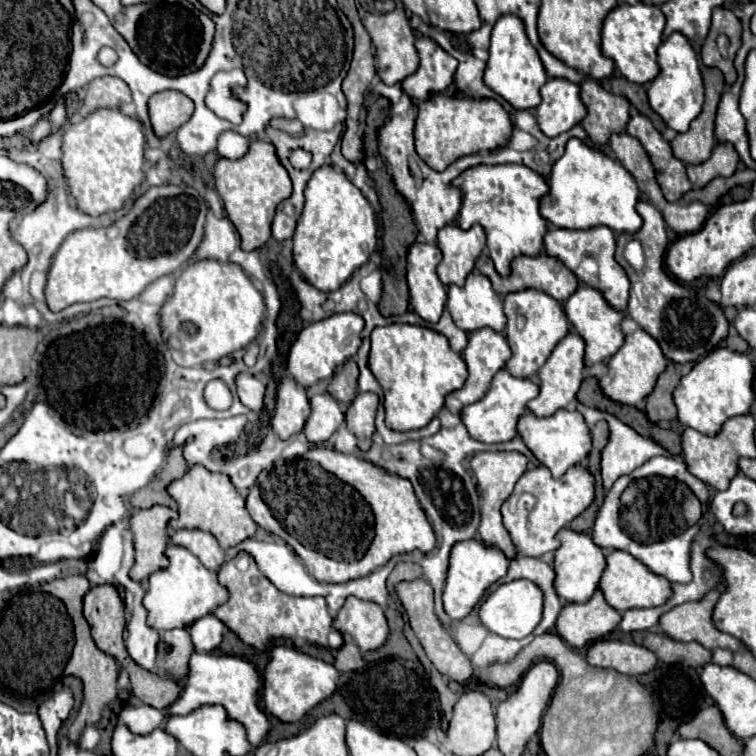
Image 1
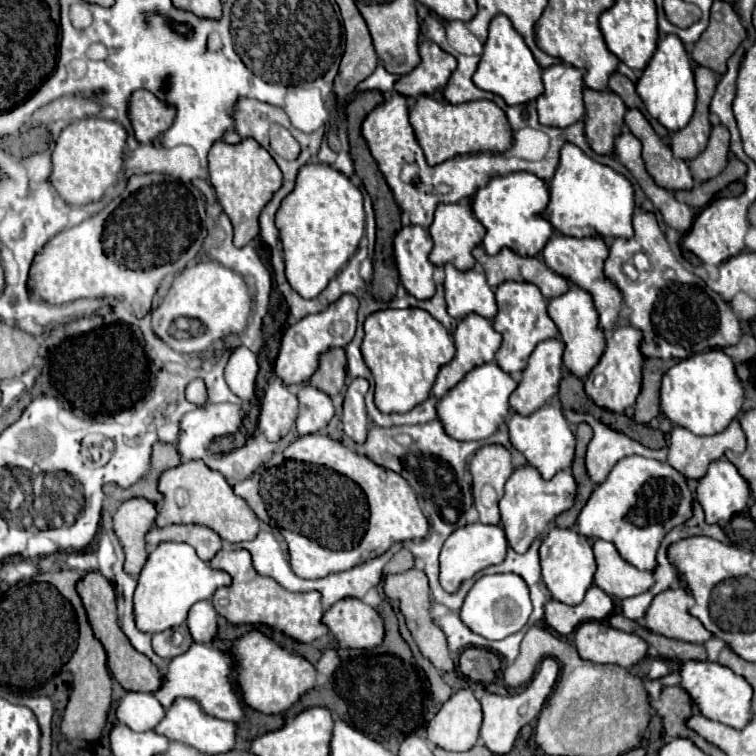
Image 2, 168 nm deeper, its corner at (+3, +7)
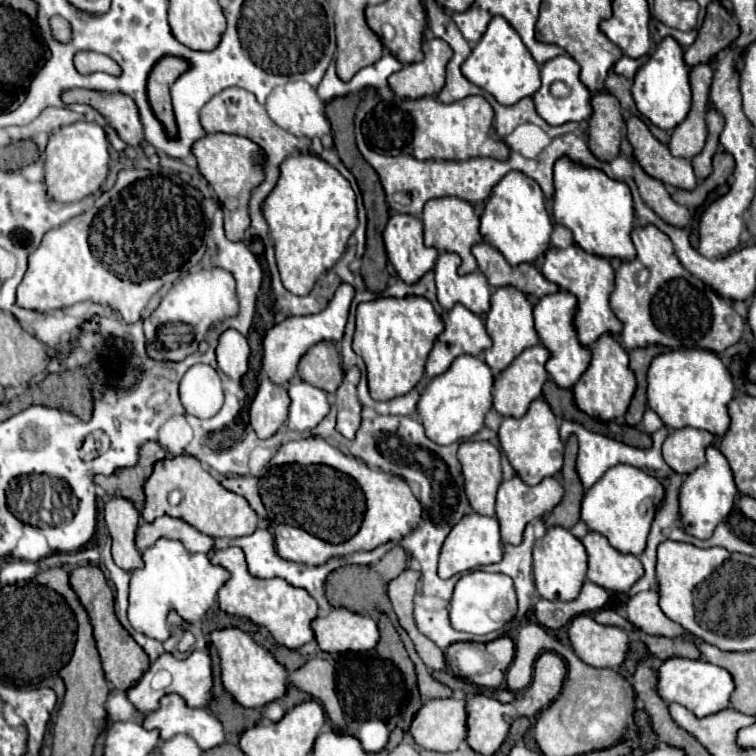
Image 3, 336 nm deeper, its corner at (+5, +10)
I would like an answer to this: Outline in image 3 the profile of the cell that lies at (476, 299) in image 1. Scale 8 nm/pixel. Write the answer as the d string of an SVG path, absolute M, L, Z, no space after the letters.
M442 252L436 260L436 288L438 304L444 310L452 310L456 302L468 306L474 314L486 314L490 310L490 288L486 276L472 272L466 276L458 274L460 256Z

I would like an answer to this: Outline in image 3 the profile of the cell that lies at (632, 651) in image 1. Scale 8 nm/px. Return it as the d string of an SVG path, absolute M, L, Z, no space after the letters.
M588 614L576 616L568 634L578 658L594 668L622 666L630 648L628 634L622 628L602 626Z

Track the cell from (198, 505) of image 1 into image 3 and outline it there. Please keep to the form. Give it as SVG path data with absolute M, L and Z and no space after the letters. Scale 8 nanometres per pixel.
M182 454L172 460L158 462L152 476L144 484L144 492L146 504L140 512L146 522L154 522L158 516L168 514L172 518L188 522L190 526L212 538L240 538L256 530L258 516L250 508L248 500L226 490L194 456Z

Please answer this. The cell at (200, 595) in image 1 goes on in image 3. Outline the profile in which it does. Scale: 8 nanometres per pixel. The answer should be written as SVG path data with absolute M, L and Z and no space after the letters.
M160 538L154 546L142 552L142 560L144 566L132 570L130 578L128 620L134 630L160 642L170 636L171 628L179 625L180 619L200 620L214 604L220 586L230 576L222 566L210 564L206 554L188 554L178 540Z

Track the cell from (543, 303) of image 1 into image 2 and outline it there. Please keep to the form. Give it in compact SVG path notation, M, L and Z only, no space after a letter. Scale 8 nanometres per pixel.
M506 281L496 287L496 303L498 303L498 313L494 317L494 329L502 335L502 345L494 355L494 363L502 371L514 375L526 367L530 353L540 341L558 337L558 329L554 321L550 321L546 313L546 299L542 297L536 285Z

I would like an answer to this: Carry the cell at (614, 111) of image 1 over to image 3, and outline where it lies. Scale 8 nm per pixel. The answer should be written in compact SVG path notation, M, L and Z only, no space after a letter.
M598 92L590 98L590 104L592 116L588 120L588 146L596 158L610 162L620 154L624 128L620 102L608 92Z

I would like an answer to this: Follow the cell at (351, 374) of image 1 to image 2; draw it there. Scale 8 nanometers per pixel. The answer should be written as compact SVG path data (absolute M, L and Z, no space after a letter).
M330 349L320 355L318 369L310 377L310 385L322 389L330 397L342 391L346 383L346 353L344 349Z

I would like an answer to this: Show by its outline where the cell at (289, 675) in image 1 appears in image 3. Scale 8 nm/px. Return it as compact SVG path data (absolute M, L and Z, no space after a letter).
M226 628L212 632L212 646L218 650L222 684L232 698L246 708L262 708L286 694L288 670L282 666L264 646L256 644L254 638L238 628Z

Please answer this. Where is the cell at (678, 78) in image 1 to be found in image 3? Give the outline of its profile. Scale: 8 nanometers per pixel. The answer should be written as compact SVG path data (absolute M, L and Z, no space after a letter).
M664 38L650 60L636 72L632 96L636 108L646 116L654 126L662 130L676 128L690 110L690 84L688 84L688 66L684 62L682 46L674 38Z

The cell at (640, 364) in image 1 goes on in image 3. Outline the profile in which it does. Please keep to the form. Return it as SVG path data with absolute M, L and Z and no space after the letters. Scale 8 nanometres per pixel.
M602 334L598 342L592 344L592 362L582 378L574 384L574 398L582 412L594 416L598 414L600 420L614 420L626 414L630 400L636 392L636 378L628 366L630 358L628 352L622 348L616 334Z

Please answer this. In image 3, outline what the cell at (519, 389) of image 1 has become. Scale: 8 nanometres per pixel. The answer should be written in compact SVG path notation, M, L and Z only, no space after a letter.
M458 356L444 374L432 378L418 400L418 414L426 436L436 444L454 444L472 438L484 428L484 418L492 410L492 390L494 374L490 366L478 356Z

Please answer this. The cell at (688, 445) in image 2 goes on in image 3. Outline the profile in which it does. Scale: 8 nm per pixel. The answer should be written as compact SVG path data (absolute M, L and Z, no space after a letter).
M680 428L668 434L664 442L664 460L678 474L690 474L704 464L704 452L716 444L716 436L696 428Z

